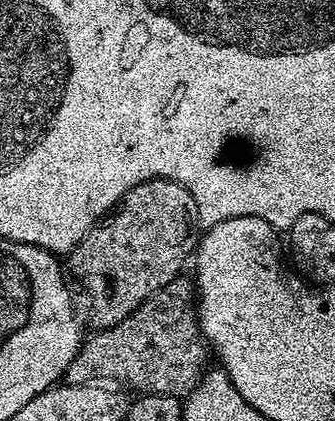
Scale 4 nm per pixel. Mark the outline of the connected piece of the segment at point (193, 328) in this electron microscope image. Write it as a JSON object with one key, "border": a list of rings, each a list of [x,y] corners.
{"border":[[[186,276],[177,277],[172,284],[160,290],[157,294],[152,294],[135,312],[131,312],[131,316],[127,316],[119,324],[112,326],[110,330],[103,330],[94,333],[93,339],[86,341],[81,347],[81,351],[75,356],[75,360],[71,360],[71,364],[65,370],[64,381],[70,386],[88,386],[90,384],[116,384],[121,388],[128,388],[133,392],[141,394],[166,394],[172,398],[184,399],[186,394],[189,394],[197,386],[197,381],[201,379],[205,362],[205,354],[207,358],[207,346],[201,337],[201,328],[197,325],[197,308],[195,305],[195,282],[192,277]]]}

